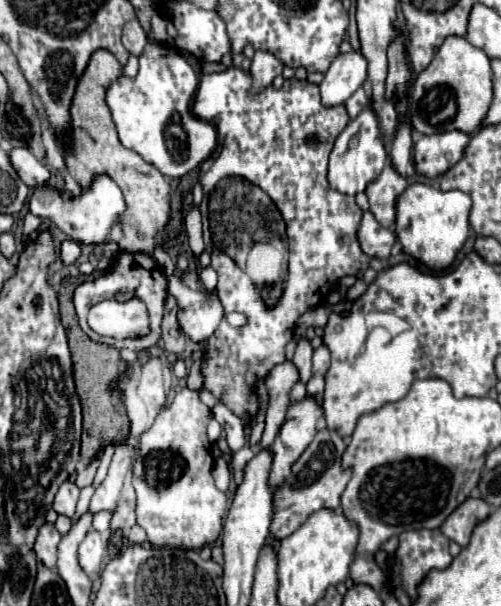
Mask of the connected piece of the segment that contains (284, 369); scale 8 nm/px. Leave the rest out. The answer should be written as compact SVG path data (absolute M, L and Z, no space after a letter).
M293 362L277 364L267 374L267 378L265 378L267 392L269 392L267 424L265 424L265 432L263 432L261 440L259 440L259 444L255 446L257 450L267 450L273 444L275 434L283 426L287 404L289 404L289 394L291 394L291 388L293 388L293 384L297 380L299 380L299 374L297 374L297 368L293 366Z

